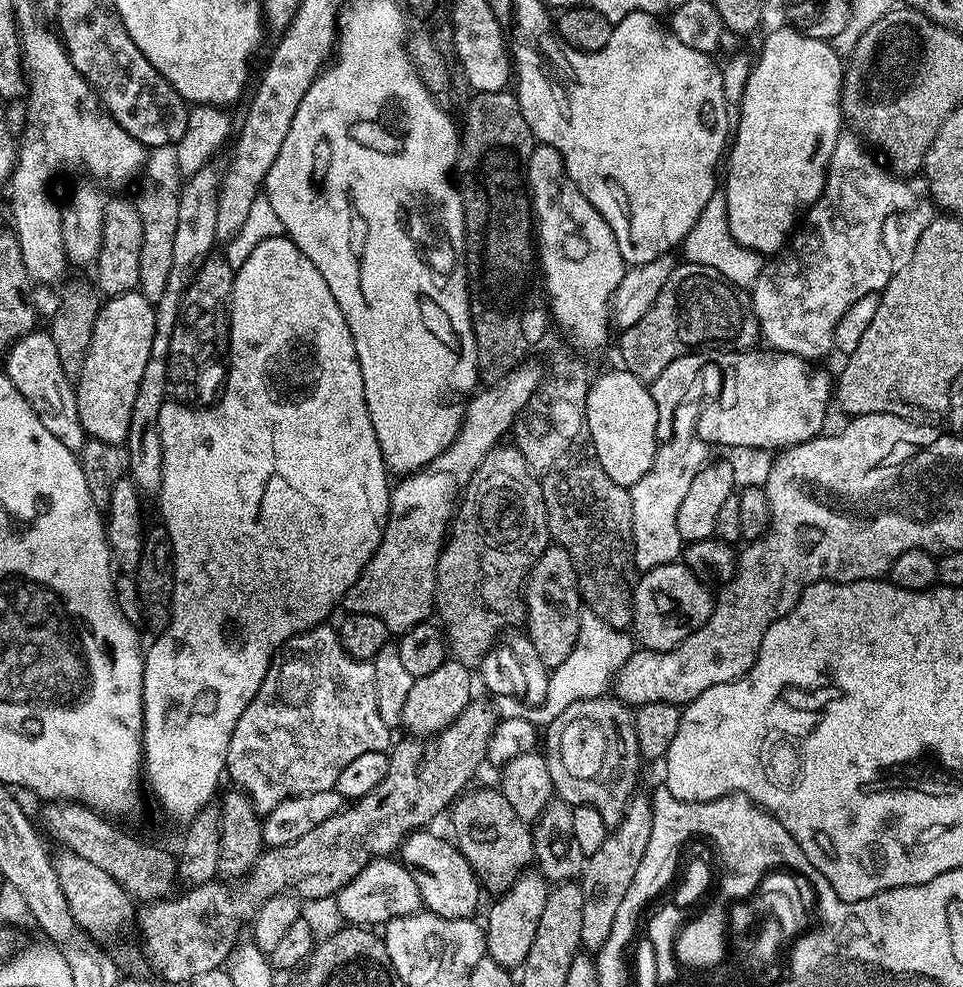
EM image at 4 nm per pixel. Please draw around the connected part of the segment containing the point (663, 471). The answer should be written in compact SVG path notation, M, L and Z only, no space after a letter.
M691 427L682 428L657 447L650 470L646 470L646 474L642 474L642 478L638 478L638 482L630 489L634 510L632 558L641 573L658 566L675 564L681 559L678 506L682 506L682 498L686 498L690 482L694 482L694 478L698 478L700 471L710 462L709 445L702 443Z

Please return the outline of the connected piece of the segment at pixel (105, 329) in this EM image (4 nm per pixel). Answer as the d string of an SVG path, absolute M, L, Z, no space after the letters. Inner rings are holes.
M140 291L105 299L94 322L94 334L90 338L90 350L86 350L86 362L82 362L80 375L75 377L78 418L82 418L85 433L91 439L124 444L130 430L130 414L134 414L134 398L138 395L138 382L142 382L142 370L150 358L150 346L154 342L156 310Z

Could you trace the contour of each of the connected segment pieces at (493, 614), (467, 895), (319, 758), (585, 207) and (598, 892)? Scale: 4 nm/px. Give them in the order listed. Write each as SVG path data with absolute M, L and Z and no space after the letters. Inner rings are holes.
M501 443L494 450L490 450L490 454L486 454L486 458L482 462L482 466L478 466L478 470L474 474L474 478L470 478L470 482L464 487L464 495L460 498L460 503L456 505L456 515L452 517L448 539L444 549L440 551L438 558L438 570L436 571L436 603L435 611L440 612L439 623L442 625L442 631L446 637L446 643L450 649L451 655L462 661L467 668L475 669L485 656L493 651L494 645L501 639L500 632L504 632L507 628L512 628L516 623L525 619L524 611L524 586L528 583L528 575L534 566L534 562L538 562L540 555L550 546L550 537L548 534L548 511L546 510L546 502L542 498L542 490L540 483L533 476L532 471L528 468L526 458L522 458L522 454L511 443Z
M432 830L411 832L398 849L398 859L408 867L414 882L418 882L420 903L427 911L442 918L471 920L480 908L482 886L475 869L460 853L451 839L443 840Z
M328 622L319 624L317 628L306 630L283 644L278 655L273 659L272 665L268 667L266 678L262 682L262 686L258 686L258 692L254 694L250 706L246 706L246 710L242 710L242 718L238 718L238 726L234 726L234 734L230 734L230 746L226 754L227 779L232 779L236 783L233 785L248 795L257 813L266 814L270 810L274 810L274 806L278 806L278 802L289 800L291 796L318 794L318 790L335 788L338 774L342 774L342 770L346 770L346 766L350 766L350 762L354 762L354 758L371 752L388 752L393 747L393 729L388 728L386 722L382 722L382 714L378 714L378 690L374 686L374 666L367 660L355 660L350 654L346 654L340 641L339 631L333 625L331 628L330 625L331 623Z
M537 143L536 149L529 156L526 156L526 188L530 193L530 207L534 213L534 224L538 229L538 268L542 273L542 283L544 291L548 297L548 307L550 316L553 321L560 323L560 328L564 332L568 332L568 336L580 348L604 348L608 344L608 328L610 329L610 309L612 307L612 295L618 290L618 282L622 282L626 265L624 259L620 256L618 250L618 242L614 238L614 230L610 230L610 226L606 222L606 218L602 218L602 214L598 214L598 210L594 210L594 206L589 202L578 190L575 182L568 176L568 171L564 165L562 154L558 150L554 150L554 146L549 144Z
M637 794L626 806L622 822L617 828L611 829L606 842L602 842L602 850L587 857L582 877L584 898L580 940L585 951L599 951L609 938L615 915L622 906L622 898L626 890L630 890L630 882L634 882L634 873L638 871L638 862L642 862L642 854L646 854L646 842L650 840L651 829L652 801L647 795Z

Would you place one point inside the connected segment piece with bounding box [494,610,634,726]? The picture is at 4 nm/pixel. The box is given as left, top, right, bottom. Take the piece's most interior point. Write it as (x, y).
(600, 651)

